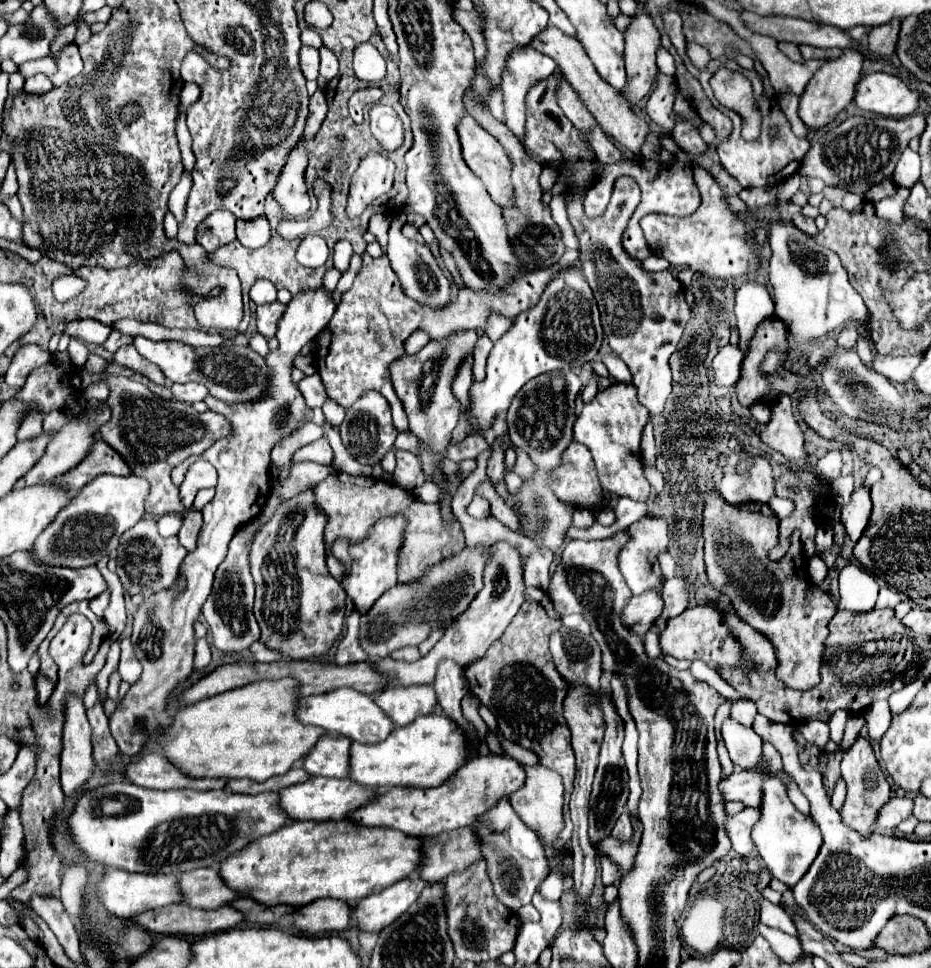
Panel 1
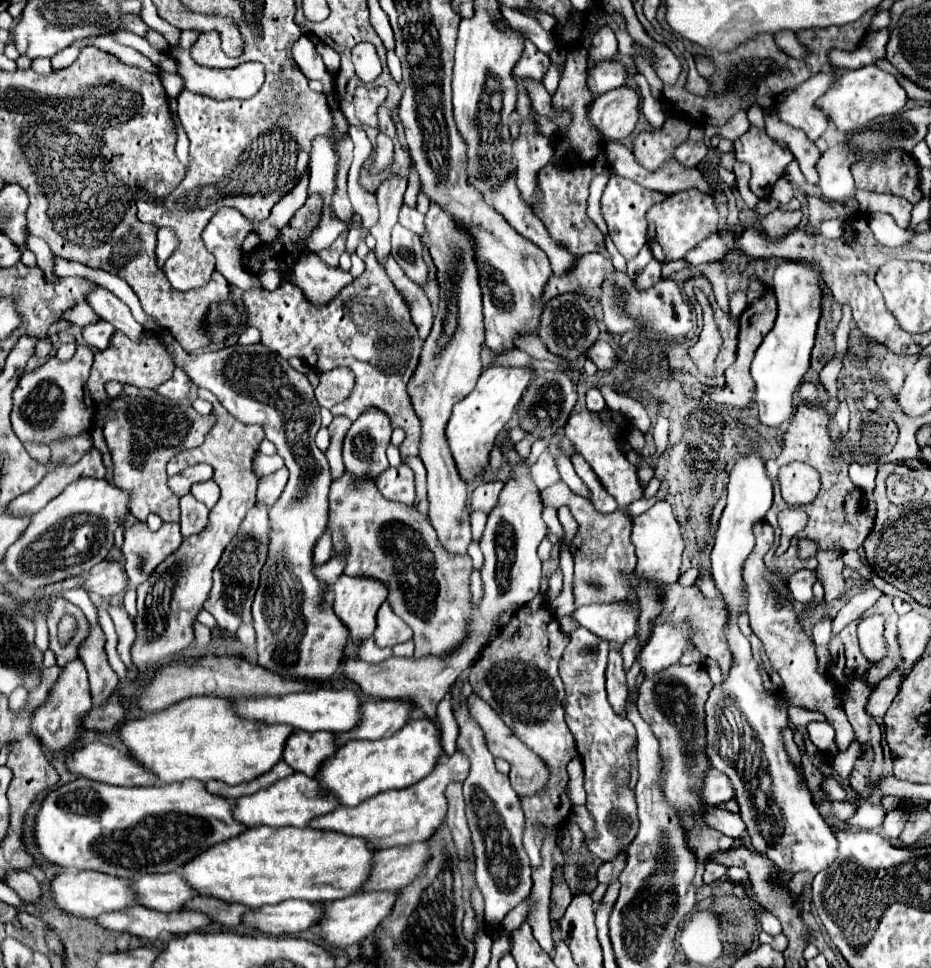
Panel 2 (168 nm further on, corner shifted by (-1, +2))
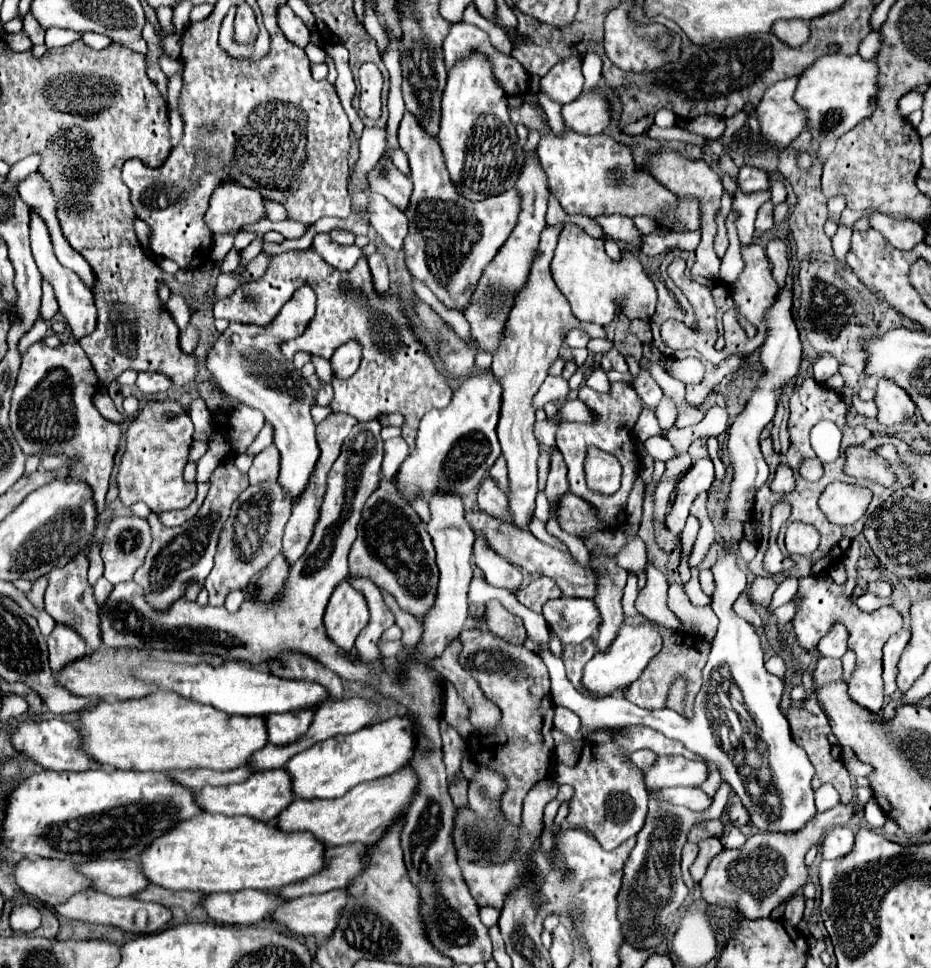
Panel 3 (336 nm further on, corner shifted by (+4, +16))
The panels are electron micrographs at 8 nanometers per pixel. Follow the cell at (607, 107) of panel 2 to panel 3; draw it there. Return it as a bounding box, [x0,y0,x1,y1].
[561,92,611,136]

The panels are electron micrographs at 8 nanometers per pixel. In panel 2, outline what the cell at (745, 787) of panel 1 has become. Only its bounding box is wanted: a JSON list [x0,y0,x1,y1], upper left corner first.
[702,768,734,806]

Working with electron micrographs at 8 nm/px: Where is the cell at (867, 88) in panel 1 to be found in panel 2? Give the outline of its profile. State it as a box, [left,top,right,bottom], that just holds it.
[818,64,908,134]

